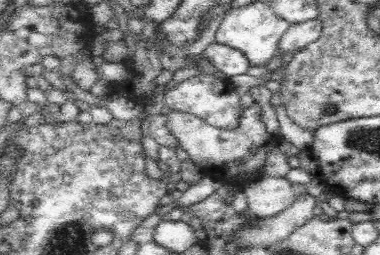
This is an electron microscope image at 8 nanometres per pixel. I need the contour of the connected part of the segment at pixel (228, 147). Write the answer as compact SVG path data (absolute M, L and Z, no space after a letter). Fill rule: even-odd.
M256 102L242 112L238 127L234 129L221 129L206 123L203 119L184 113L182 111L167 114L167 126L176 136L179 145L186 150L189 158L201 168L201 173L212 178L222 179L228 183L242 171L253 173L251 179L256 179L264 174L264 163L268 152L268 139L264 123L259 119L261 108Z

